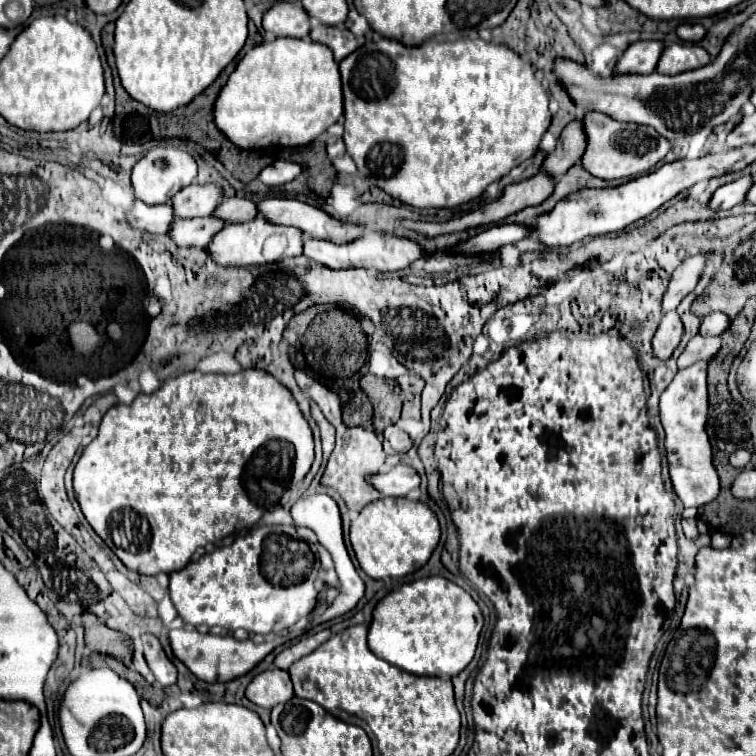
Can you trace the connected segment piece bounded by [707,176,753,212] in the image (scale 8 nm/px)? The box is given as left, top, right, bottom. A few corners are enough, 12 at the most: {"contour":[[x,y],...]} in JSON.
{"contour":[[753,178],[739,180],[717,188],[707,208],[729,210],[743,202]]}

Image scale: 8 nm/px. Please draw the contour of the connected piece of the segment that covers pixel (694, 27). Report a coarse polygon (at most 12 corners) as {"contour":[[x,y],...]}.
{"contour":[[679,24],[675,32],[685,42],[705,36],[701,24]]}

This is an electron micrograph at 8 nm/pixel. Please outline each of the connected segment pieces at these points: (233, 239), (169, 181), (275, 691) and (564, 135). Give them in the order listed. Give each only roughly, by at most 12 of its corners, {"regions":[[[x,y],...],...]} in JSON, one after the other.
{"regions":[[[263,216],[229,224],[209,252],[223,266],[301,256],[305,234]],[[153,148],[135,164],[137,200],[167,204],[195,182],[189,152]],[[281,668],[257,674],[245,696],[261,708],[291,700],[293,682]],[[581,116],[561,132],[543,168],[563,176],[581,160],[587,134]]]}

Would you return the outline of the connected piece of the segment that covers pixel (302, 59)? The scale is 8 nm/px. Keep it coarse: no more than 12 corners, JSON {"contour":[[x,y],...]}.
{"contour":[[251,48],[215,102],[239,148],[307,146],[343,116],[331,48]]}

